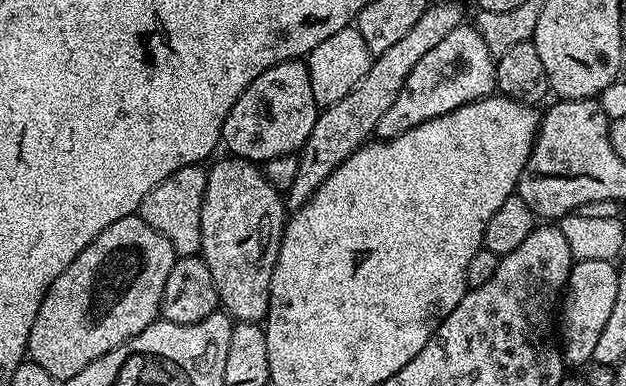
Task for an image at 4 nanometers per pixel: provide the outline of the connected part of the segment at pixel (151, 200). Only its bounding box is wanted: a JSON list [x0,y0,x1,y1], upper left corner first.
[138,164,208,257]

